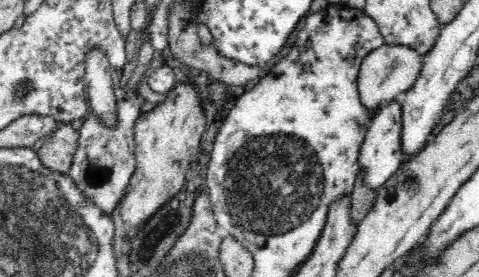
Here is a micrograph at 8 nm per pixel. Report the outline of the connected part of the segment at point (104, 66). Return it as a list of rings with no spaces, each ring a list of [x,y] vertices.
[[[92,45],[90,51],[86,51],[83,64],[90,111],[112,125],[116,121],[116,69],[108,62],[107,51],[101,45]]]

